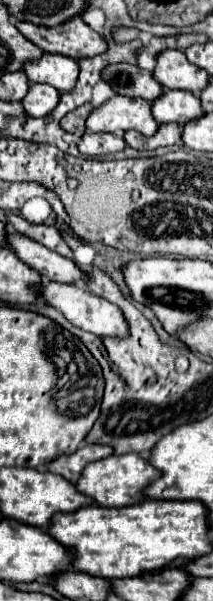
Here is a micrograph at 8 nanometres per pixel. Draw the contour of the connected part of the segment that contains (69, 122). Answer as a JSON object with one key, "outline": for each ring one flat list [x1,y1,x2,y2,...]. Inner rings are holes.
{"outline":[[86,102,84,106,68,112,68,114,62,118,60,126,62,126,66,132,70,132,70,134,82,136,82,134,86,132,86,118,88,118,88,114,90,114,92,110,94,110,94,106,92,106,90,102]]}

